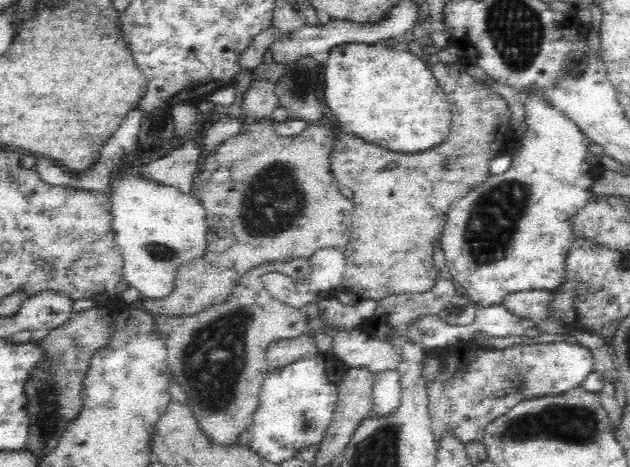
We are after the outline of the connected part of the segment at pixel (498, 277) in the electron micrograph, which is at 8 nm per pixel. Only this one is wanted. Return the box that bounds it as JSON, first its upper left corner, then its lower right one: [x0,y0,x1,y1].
[440,96,598,307]

